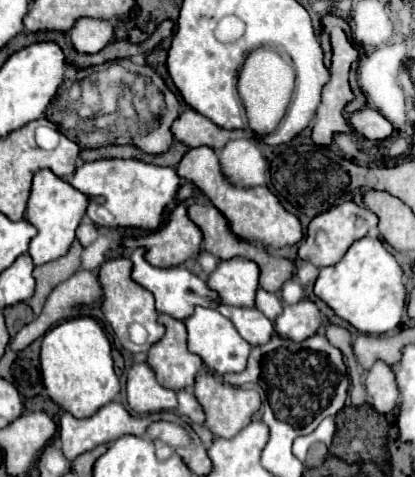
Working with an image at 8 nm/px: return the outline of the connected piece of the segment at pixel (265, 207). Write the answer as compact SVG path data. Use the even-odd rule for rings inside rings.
M200 146L200 148L190 148L190 152L184 154L180 160L176 172L180 174L182 180L192 182L198 186L210 200L212 204L228 218L228 226L232 234L238 238L244 238L246 242L260 242L264 246L272 248L282 248L288 244L296 244L302 240L302 226L294 214L284 210L284 206L278 202L278 198L266 188L266 186L254 186L254 188L236 188L228 182L224 182L224 176L220 172L218 156L212 148Z

